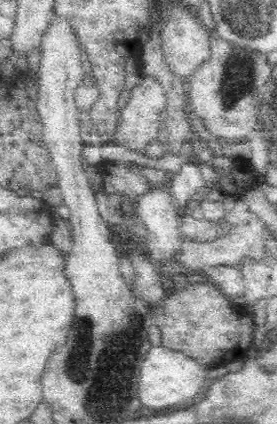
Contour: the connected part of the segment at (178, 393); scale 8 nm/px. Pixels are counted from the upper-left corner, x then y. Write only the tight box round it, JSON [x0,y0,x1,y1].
[139,346,212,408]

